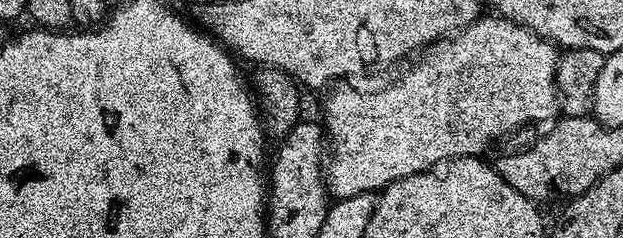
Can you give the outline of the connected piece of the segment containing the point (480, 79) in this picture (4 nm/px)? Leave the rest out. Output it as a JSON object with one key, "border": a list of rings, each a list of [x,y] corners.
{"border":[[[480,16],[479,20],[466,25],[450,39],[436,41],[415,59],[420,61],[412,60],[406,66],[408,69],[400,75],[396,85],[387,85],[376,93],[362,93],[351,83],[339,83],[331,89],[336,88],[323,105],[321,124],[329,138],[325,180],[332,198],[374,194],[397,179],[431,169],[442,161],[478,157],[486,154],[490,141],[530,121],[550,122],[556,116],[555,72],[559,69],[560,50],[552,42],[538,37],[532,29],[508,21],[506,17],[490,16]]]}

